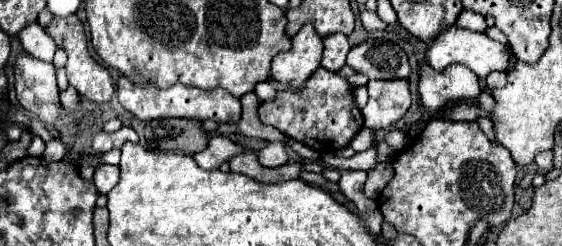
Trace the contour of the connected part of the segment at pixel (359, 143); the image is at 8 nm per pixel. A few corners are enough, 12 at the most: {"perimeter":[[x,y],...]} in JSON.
{"perimeter":[[363,127],[350,142],[355,152],[367,150],[375,131]]}

